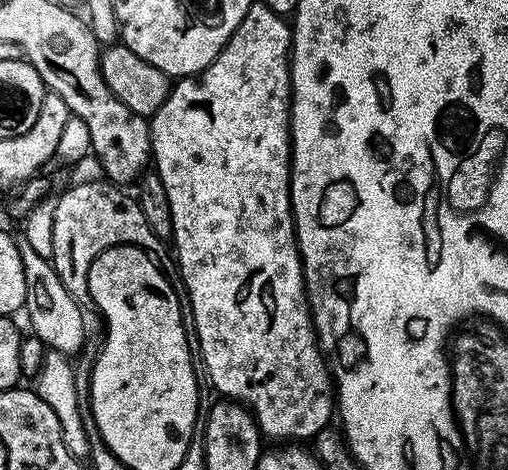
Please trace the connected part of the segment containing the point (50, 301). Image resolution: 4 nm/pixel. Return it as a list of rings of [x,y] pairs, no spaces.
[[[24,235],[17,237],[20,259],[23,261],[25,289],[25,315],[29,317],[32,334],[46,348],[65,356],[76,356],[86,346],[84,310],[71,299],[70,293],[63,286],[50,260],[41,257],[33,250]]]

